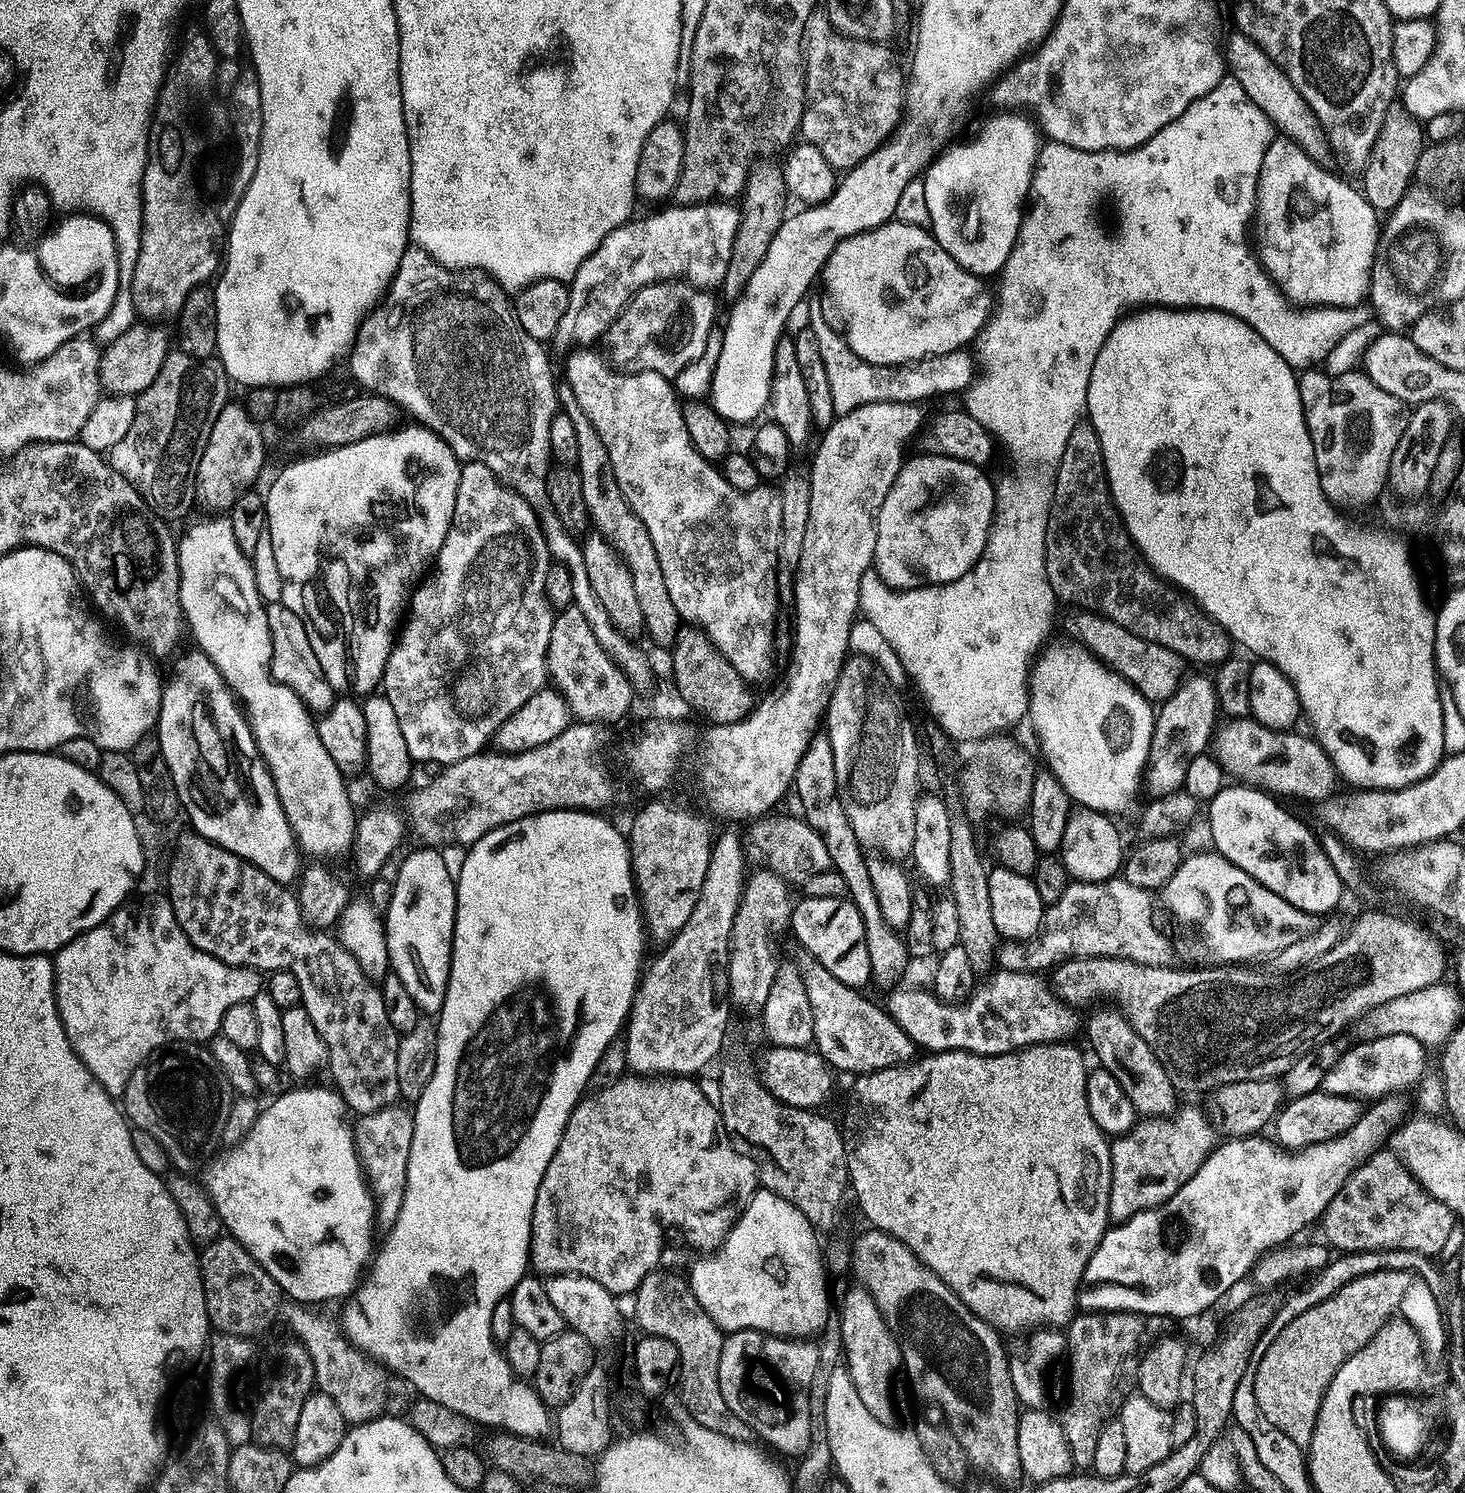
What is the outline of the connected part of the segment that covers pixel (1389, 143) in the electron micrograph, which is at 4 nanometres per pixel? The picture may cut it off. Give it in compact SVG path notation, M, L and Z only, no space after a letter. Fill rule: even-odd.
M1393 106L1388 111L1388 117L1384 119L1384 126L1378 134L1368 165L1362 173L1364 197L1377 214L1387 214L1395 210L1398 202L1402 202L1409 188L1413 187L1418 154L1422 154L1425 143L1426 137L1421 121Z

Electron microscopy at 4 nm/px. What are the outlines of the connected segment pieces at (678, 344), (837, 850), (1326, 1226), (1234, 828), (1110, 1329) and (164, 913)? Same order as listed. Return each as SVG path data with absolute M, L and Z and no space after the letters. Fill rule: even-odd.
M687 279L663 280L657 284L646 284L642 290L632 295L632 301L620 312L617 320L609 326L606 333L607 353L617 369L626 372L653 372L675 378L702 350L706 350L708 335L714 331L716 320L716 300L709 289L697 286Z
M814 734L809 738L806 750L798 762L798 770L794 781L794 796L800 803L799 815L826 846L831 864L831 871L837 872L844 883L847 899L862 914L862 926L866 934L866 954L870 954L870 970L873 977L880 980L894 980L902 975L910 965L908 948L897 929L882 918L882 909L878 906L878 898L874 895L874 885L870 883L868 856L863 844L858 842L854 834L854 826L850 826L850 818L846 818L846 810L838 798L836 779L834 778L834 752L830 750L827 735Z
M1381 1150L1369 1156L1364 1164L1359 1164L1348 1175L1338 1194L1334 1194L1330 1206L1326 1206L1324 1215L1318 1221L1318 1229L1324 1235L1323 1243L1340 1254L1414 1250L1428 1256L1424 1248L1436 1248L1432 1240L1428 1240L1428 1244L1416 1244L1416 1240L1408 1240L1408 1232L1400 1232L1400 1228L1408 1228L1408 1220L1400 1224L1404 1208L1416 1208L1416 1204L1424 1204L1424 1200L1432 1204L1434 1198L1408 1173L1404 1161L1399 1160L1391 1150Z
M1240 782L1229 783L1206 804L1208 828L1212 831L1211 847L1230 862L1234 862L1238 870L1246 870L1246 874L1266 886L1266 890L1274 890L1278 898L1286 898L1290 906L1309 912L1311 916L1323 917L1331 913L1328 911L1340 900L1340 879L1338 874L1334 874L1334 866L1330 866L1330 858L1326 858L1317 833L1312 833L1298 817L1291 816L1279 803L1281 801L1275 795L1259 788L1245 786Z
M1080 1314L1067 1325L1068 1401L1058 1412L1058 1419L1077 1469L1091 1469L1098 1434L1109 1415L1107 1412L1111 1408L1112 1411L1119 1409L1137 1387L1143 1323L1145 1321L1136 1314Z
M167 895L148 896L145 900L140 900L137 904L133 902L125 903L108 915L98 926L86 930L78 938L74 938L54 956L54 967L56 970L56 1005L58 1014L62 1018L62 1026L66 1030L66 1038L70 1038L70 1046L74 1046L74 1054L82 1058L86 1070L98 1078L98 1082L114 1098L123 1097L126 1086L134 1074L134 1070L141 1067L153 1054L177 1043L177 1042L208 1042L217 1035L222 1026L222 1014L230 1010L230 1006L238 1006L253 1000L262 990L262 976L255 968L229 968L218 958L198 950L186 938L182 926L178 926L178 918L174 918L174 910L170 906Z

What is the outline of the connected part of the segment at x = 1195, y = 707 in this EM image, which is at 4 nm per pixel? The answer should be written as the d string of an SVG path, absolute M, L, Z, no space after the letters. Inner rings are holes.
M1185 675L1177 684L1169 700L1159 705L1152 725L1152 741L1146 769L1146 792L1155 798L1171 792L1179 792L1184 787L1186 769L1196 756L1205 755L1214 740L1218 727L1216 707L1216 686L1204 676Z

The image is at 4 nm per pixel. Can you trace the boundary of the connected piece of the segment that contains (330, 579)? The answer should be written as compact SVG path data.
M406 424L389 432L380 432L377 436L350 442L346 446L321 451L317 460L296 460L293 464L286 465L277 474L276 481L266 488L264 498L268 515L266 538L274 546L274 558L278 561L278 570L284 579L282 602L290 610L294 610L298 618L302 618L306 634L310 634L310 646L314 646L314 654L322 665L322 674L326 674L326 682L330 682L330 686L338 694L351 694L356 698L367 697L381 687L384 667L401 627L402 617L409 607L410 597L421 577L435 565L436 556L442 550L442 542L446 542L446 534L454 518L454 498L458 498L461 461L457 460L450 446L446 446L446 442L438 434L434 434L423 424Z

